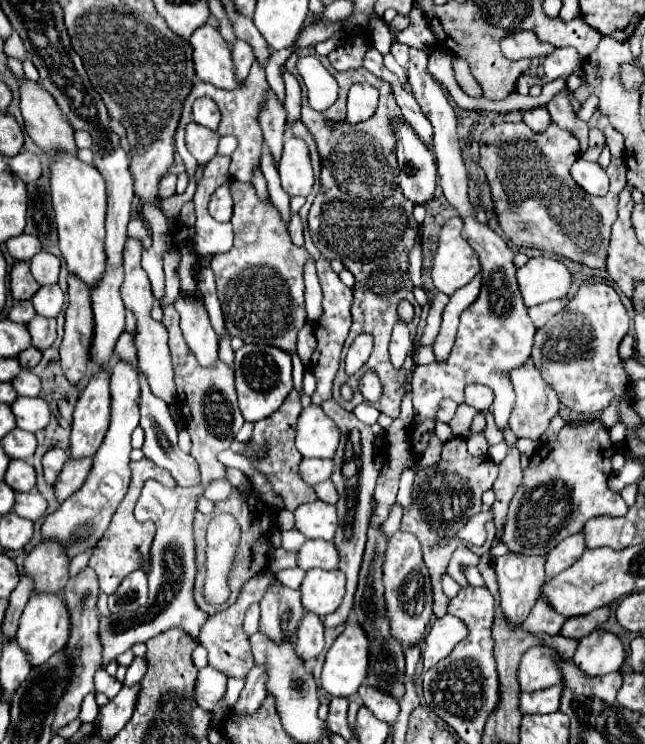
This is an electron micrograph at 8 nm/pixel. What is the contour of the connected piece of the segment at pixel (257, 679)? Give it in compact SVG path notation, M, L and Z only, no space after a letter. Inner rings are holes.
M254 664L252 669L246 676L246 683L238 702L234 704L234 710L236 712L242 712L242 714L252 714L260 708L262 700L266 698L266 681L267 674L264 671L264 666L260 664Z

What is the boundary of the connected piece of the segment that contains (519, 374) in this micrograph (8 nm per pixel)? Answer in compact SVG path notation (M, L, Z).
M526 362L526 364L518 366L518 368L514 368L510 372L510 382L512 382L514 394L516 394L516 402L514 402L514 408L512 408L512 414L510 414L510 428L512 428L512 432L518 438L540 440L540 436L546 432L550 420L558 414L560 402L558 402L556 392L552 390L552 386L548 386L542 380L540 370L532 362Z

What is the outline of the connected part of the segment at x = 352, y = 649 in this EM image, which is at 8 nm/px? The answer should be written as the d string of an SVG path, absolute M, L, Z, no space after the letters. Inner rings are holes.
M346 624L326 654L322 688L332 696L352 696L368 670L368 638L358 624Z

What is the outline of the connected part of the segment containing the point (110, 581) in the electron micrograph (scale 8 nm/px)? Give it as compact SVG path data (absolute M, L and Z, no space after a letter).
M142 458L140 462L130 462L130 468L132 468L132 482L130 482L130 488L128 488L128 494L124 496L124 500L120 502L116 514L112 516L112 524L108 526L108 532L104 534L104 540L100 540L100 544L96 546L96 550L92 552L90 556L90 568L96 570L98 574L98 580L100 580L100 590L104 590L106 594L112 594L116 592L116 588L120 586L120 582L124 580L124 576L128 576L130 572L138 570L140 568L140 562L148 556L150 552L150 544L154 540L154 524L152 522L138 522L132 514L134 510L134 504L140 496L140 490L144 486L146 480L157 480L161 482L164 486L175 488L177 487L176 481L172 480L170 472L156 466L152 460L148 458Z

